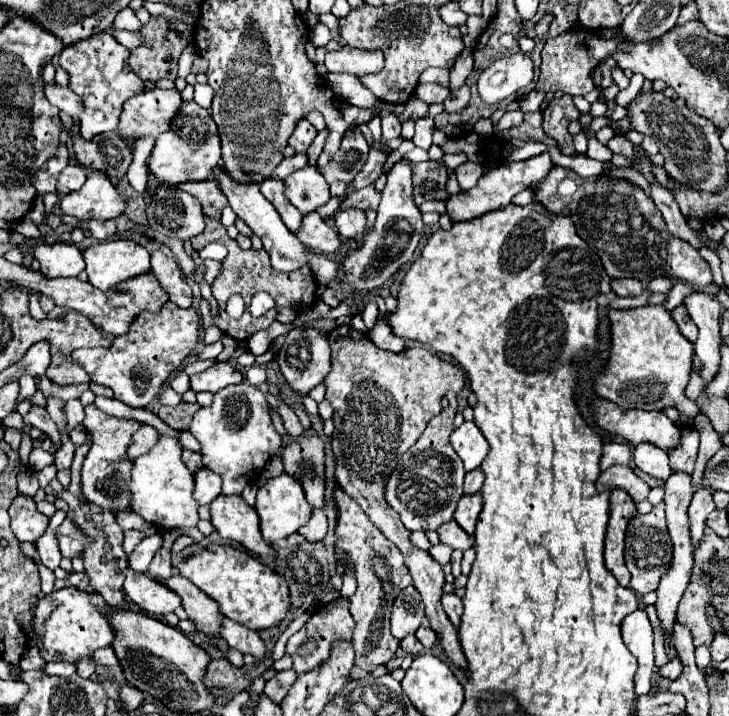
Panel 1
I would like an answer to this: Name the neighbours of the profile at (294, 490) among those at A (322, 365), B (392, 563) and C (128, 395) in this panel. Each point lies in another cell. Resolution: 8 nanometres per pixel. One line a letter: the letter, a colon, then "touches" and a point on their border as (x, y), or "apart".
A: apart
B: apart
C: apart

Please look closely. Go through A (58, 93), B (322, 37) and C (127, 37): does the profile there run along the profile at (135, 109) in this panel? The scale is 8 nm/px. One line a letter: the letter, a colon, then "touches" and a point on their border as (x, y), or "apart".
A: apart
B: apart
C: apart

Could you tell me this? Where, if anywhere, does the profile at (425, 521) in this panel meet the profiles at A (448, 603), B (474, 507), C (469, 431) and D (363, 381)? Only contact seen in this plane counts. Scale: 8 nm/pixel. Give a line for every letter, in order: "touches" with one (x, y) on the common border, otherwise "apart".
A: apart
B: touches (456, 506)
C: touches (456, 452)
D: touches (393, 471)

